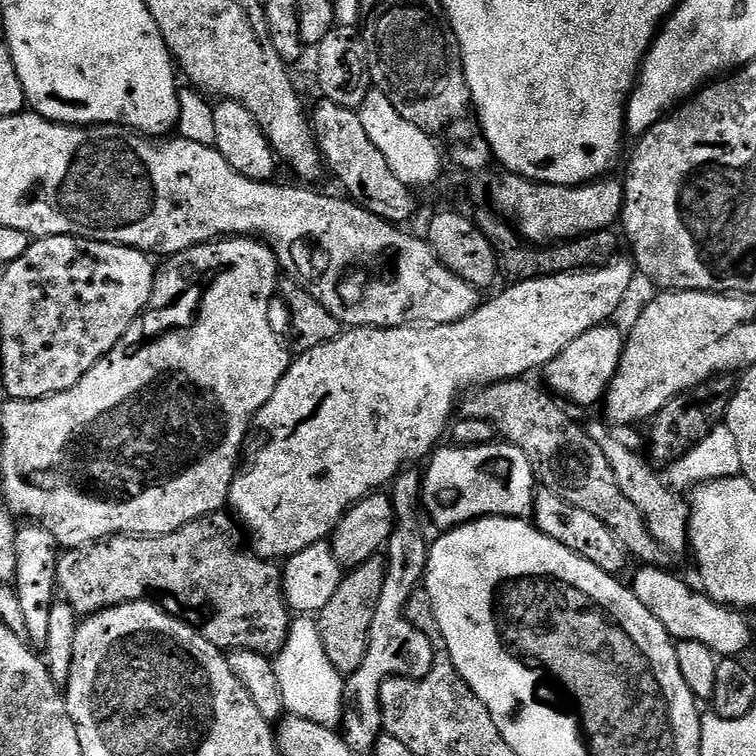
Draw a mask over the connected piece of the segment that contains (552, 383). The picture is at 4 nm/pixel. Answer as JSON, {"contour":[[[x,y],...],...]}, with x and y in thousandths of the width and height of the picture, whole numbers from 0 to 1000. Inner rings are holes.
{"contour":[[[808,431],[787,433],[775,437],[765,447],[759,447],[738,474],[733,474],[718,488],[717,496],[725,501],[724,512],[737,525],[753,524],[762,534],[778,540],[782,534],[792,536],[798,530],[807,505],[815,499],[820,475],[825,467],[828,448],[824,438],[819,439]]]}

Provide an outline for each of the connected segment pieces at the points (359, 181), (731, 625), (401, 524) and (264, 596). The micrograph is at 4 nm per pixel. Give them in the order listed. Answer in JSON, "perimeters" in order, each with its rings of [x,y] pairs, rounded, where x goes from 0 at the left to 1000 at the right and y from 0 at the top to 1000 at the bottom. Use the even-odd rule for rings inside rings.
{"perimeters":[[[[423,130],[410,143],[413,177],[418,181],[418,193],[423,198],[427,216],[444,231],[444,238],[456,249],[459,258],[489,283],[512,291],[515,296],[533,298],[533,291],[545,286],[550,275],[546,250],[526,241],[521,225],[511,220],[500,193],[489,188],[484,172],[479,168],[475,147],[447,140],[442,135]]],[[[861,749],[843,750],[843,757],[833,766],[837,786],[876,823],[876,828],[889,841],[890,848],[929,849],[952,870],[979,870],[995,852],[995,825],[985,811],[970,807],[960,799],[940,794],[930,780],[915,783],[915,778],[905,767],[898,767],[884,751]]],[[[536,622],[524,631],[516,646],[519,668],[524,676],[524,693],[511,721],[511,750],[505,786],[495,807],[495,823],[487,835],[487,858],[479,881],[459,896],[455,906],[455,950],[452,972],[472,997],[491,996],[497,978],[504,974],[508,960],[503,927],[505,907],[520,894],[538,894],[541,899],[557,899],[569,892],[577,880],[577,861],[553,828],[540,820],[540,798],[546,786],[561,771],[561,757],[566,753],[569,709],[561,705],[563,684],[556,664],[557,626]]],[[[292,675],[272,680],[225,706],[144,709],[142,714],[89,726],[75,742],[78,787],[107,816],[179,794],[202,794],[234,820],[253,825],[284,857],[331,860],[356,870],[364,869],[373,860],[389,819],[376,790],[373,751],[369,745],[348,741],[329,728],[324,716],[323,720],[317,716],[317,704],[320,709],[319,694],[300,676]]]]}

